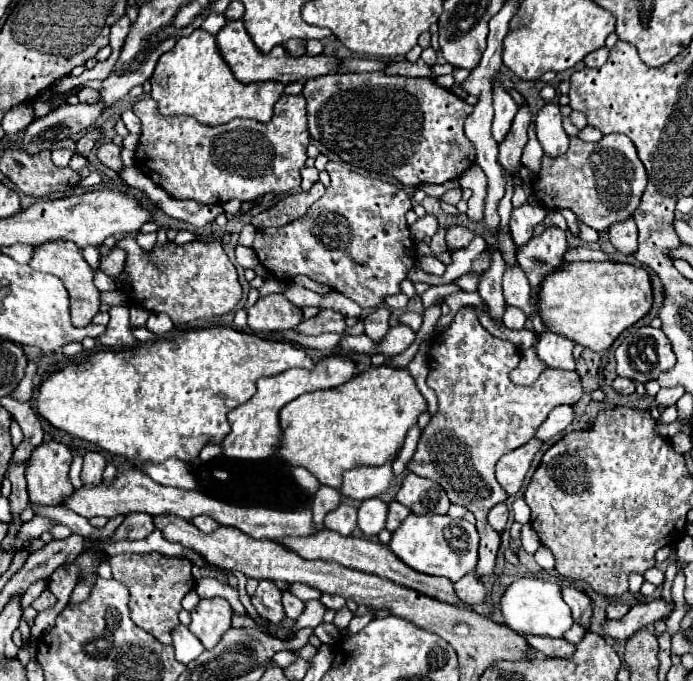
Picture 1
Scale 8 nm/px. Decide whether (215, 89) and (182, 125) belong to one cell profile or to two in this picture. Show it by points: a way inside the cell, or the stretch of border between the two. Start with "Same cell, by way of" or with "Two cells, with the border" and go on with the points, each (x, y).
Two cells, with the border (151, 97), (157, 102), (162, 116), (189, 116), (206, 126), (219, 126), (235, 119), (252, 119), (263, 123), (270, 122), (274, 106), (283, 94)

